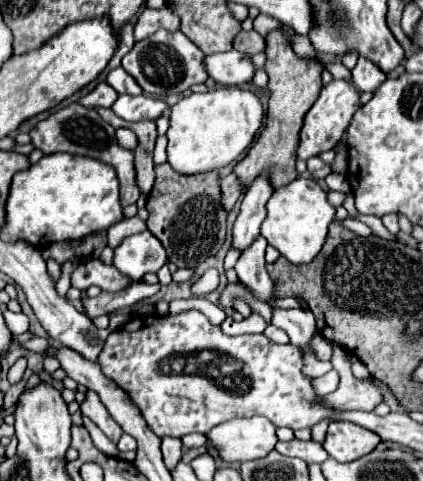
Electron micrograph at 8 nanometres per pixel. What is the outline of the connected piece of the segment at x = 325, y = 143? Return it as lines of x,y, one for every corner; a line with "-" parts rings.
332,81
328,85
322,87
320,97
316,99
316,103
310,107
310,111
304,117
304,125
300,131
300,143
298,143
298,159
308,161
314,155
320,155
324,151
334,149
334,145
342,139
344,131
348,129
352,115
356,113
356,109
360,107
358,101
358,89
354,89
352,83
348,81

